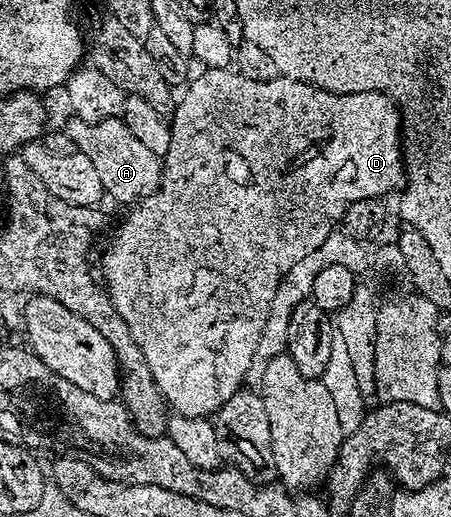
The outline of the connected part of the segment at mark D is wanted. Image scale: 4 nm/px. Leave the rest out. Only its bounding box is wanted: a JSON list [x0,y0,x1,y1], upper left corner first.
[102,67,406,418]

